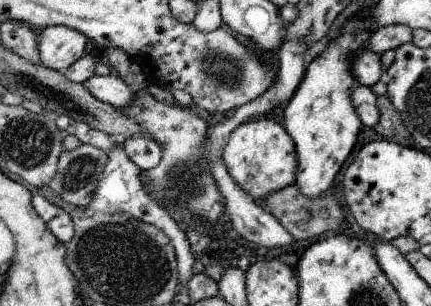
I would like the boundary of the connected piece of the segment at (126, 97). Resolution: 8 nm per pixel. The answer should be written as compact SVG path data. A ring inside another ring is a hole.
M95 73L81 83L96 99L122 109L133 102L136 92L131 92L123 79Z

